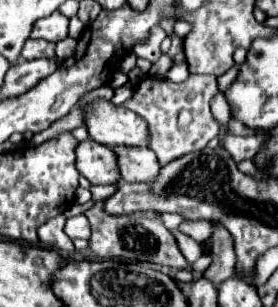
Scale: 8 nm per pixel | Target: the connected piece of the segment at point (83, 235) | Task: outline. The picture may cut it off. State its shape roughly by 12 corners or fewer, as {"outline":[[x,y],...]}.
{"outline":[[85,215],[67,219],[71,239],[89,239],[91,225]]}

